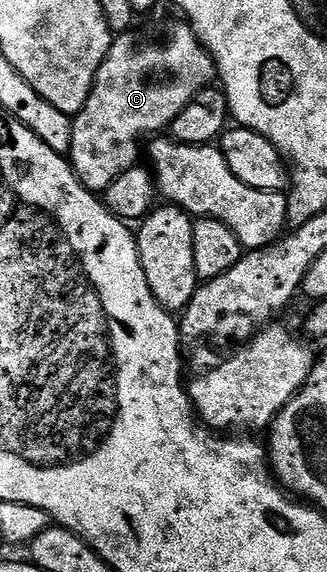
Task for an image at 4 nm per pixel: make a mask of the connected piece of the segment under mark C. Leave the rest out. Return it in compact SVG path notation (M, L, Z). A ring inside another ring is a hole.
M182 23L173 25L167 37L156 44L138 44L131 34L119 34L112 39L109 54L97 70L89 98L71 125L69 163L75 171L75 177L89 191L105 193L119 175L136 167L140 163L139 143L143 136L151 138L170 129L173 118L177 118L177 114L181 114L181 110L193 102L195 95L216 83L215 59L203 49L190 23Z

